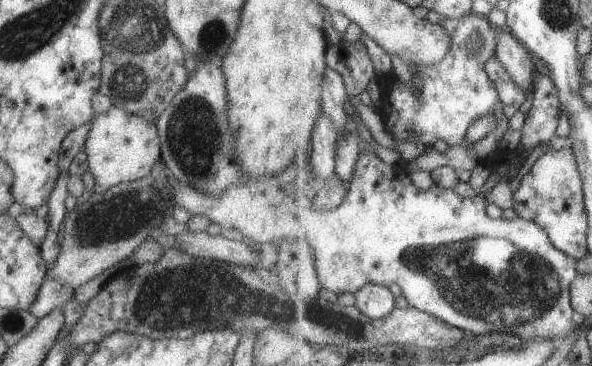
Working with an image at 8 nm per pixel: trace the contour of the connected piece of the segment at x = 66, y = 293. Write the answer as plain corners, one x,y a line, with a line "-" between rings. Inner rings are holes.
46,276
39,285
35,300
28,310
36,319
40,319
48,310
58,307
72,298
74,290
71,287
63,286

